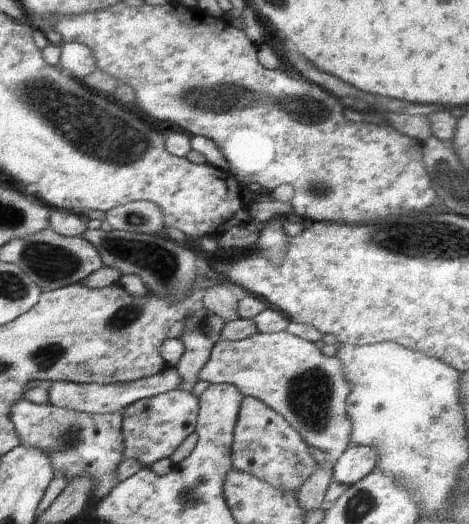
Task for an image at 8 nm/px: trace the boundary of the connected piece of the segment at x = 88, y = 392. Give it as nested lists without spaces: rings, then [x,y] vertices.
[[[167,366],[159,373],[135,380],[131,383],[114,383],[101,385],[98,383],[73,383],[72,381],[54,381],[47,390],[47,404],[63,409],[84,411],[85,413],[121,413],[133,402],[155,398],[162,393],[174,390],[180,384],[180,376],[174,367]]]

